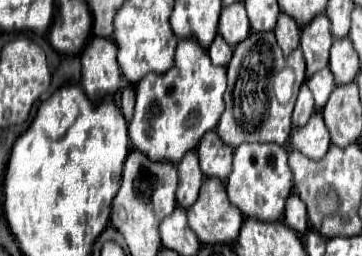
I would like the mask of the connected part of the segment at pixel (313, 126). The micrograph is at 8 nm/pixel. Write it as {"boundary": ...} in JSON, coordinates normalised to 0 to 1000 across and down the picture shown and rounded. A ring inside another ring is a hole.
{"boundary":[[[867,438],[851,484],[834,492],[829,508],[807,508],[801,578],[829,586],[851,617],[873,625],[901,602],[901,586],[912,578],[912,523],[884,438]]]}

